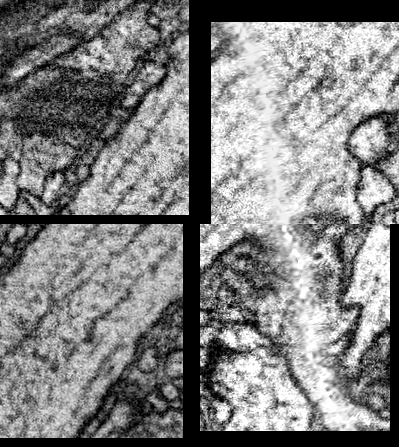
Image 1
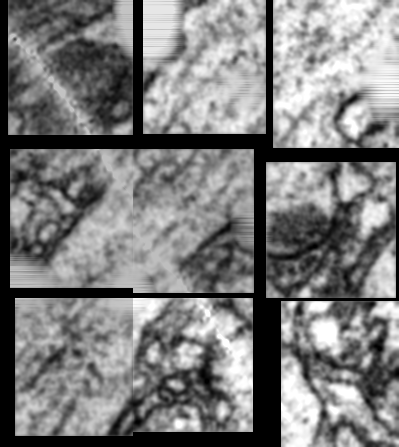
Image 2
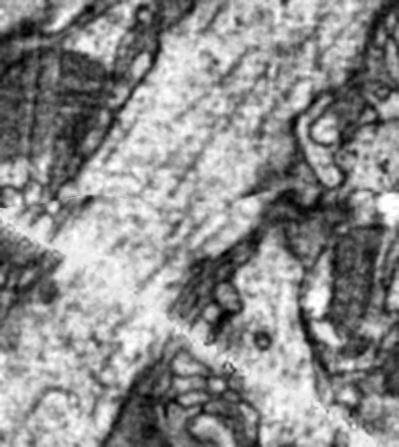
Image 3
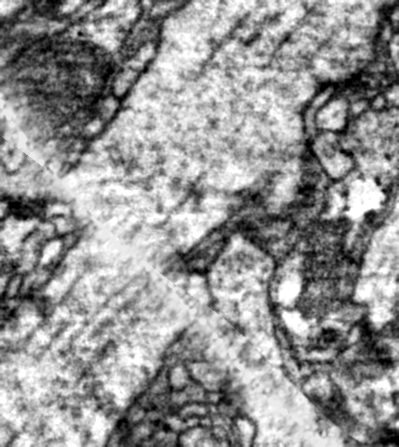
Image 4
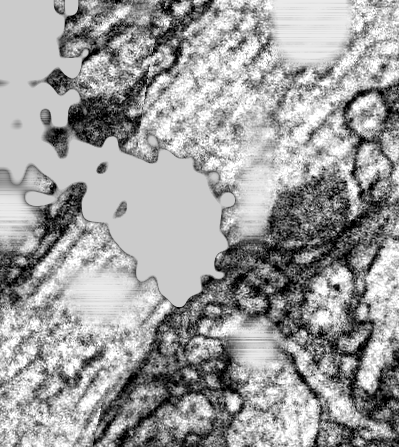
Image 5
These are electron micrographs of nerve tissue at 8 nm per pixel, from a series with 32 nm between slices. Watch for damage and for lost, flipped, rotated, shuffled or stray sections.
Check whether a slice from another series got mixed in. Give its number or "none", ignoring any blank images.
none

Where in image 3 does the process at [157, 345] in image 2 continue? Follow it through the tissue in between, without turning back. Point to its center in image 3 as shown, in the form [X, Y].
[182, 366]

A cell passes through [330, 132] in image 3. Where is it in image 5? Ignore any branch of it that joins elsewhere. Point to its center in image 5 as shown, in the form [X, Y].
[368, 114]

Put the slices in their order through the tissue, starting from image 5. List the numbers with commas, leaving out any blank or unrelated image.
5, 1, 2, 4, 3

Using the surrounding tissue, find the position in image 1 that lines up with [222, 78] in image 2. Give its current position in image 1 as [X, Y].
[236, 134]

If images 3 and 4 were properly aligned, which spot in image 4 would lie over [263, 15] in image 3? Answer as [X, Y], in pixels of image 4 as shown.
[268, 3]

